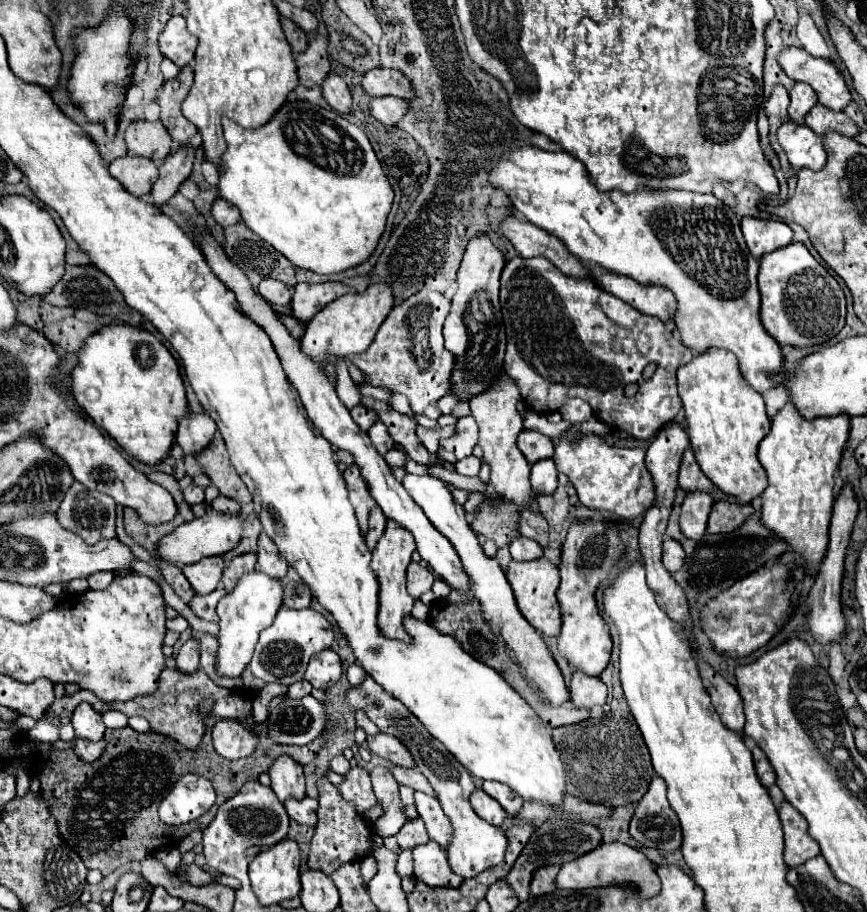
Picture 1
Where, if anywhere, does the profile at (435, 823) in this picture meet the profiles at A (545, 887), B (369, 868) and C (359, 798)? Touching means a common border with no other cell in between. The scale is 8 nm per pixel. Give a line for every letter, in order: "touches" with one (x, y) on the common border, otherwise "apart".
A: apart
B: apart
C: apart

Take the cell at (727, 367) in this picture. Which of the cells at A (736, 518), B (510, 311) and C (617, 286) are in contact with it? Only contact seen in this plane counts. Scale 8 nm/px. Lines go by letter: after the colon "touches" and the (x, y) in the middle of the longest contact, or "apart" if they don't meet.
A: touches (736, 500)
B: touches (676, 381)
C: touches (738, 366)

